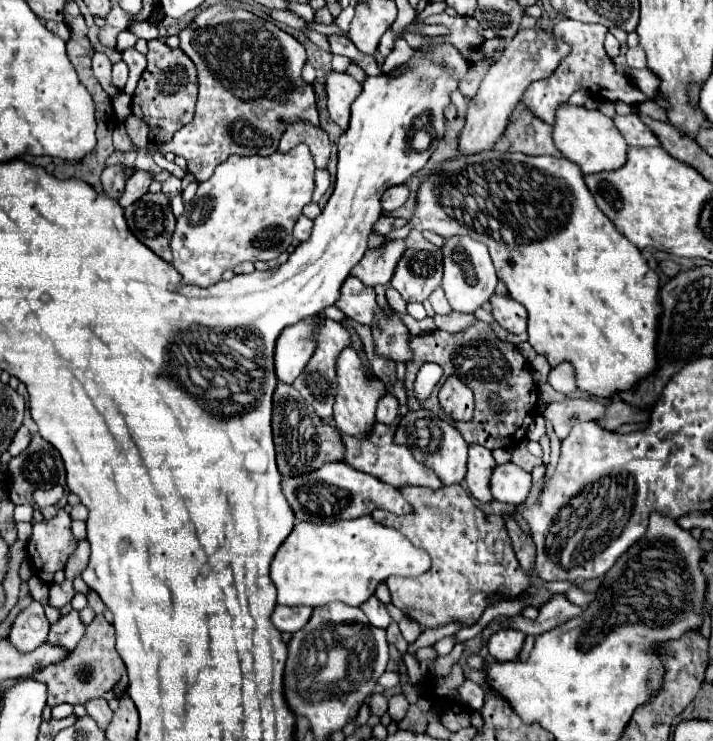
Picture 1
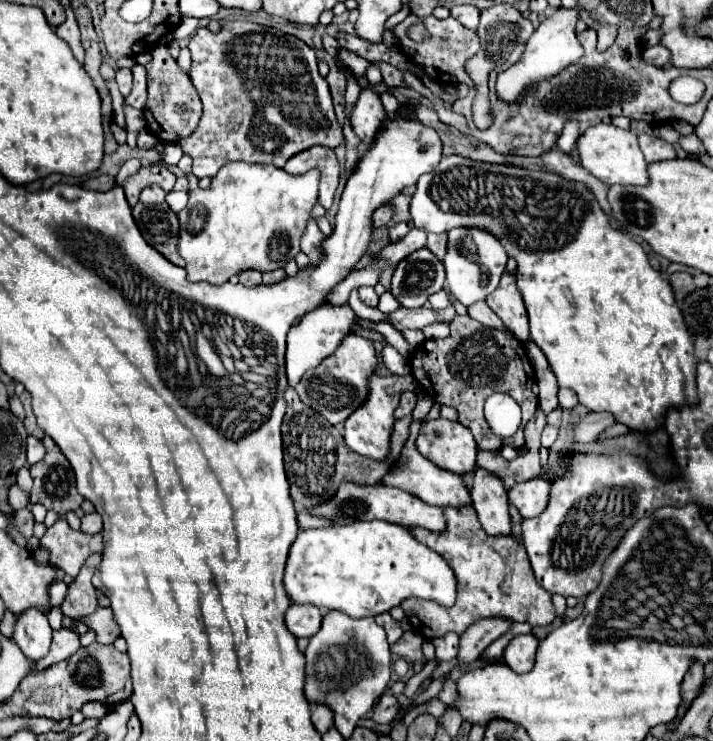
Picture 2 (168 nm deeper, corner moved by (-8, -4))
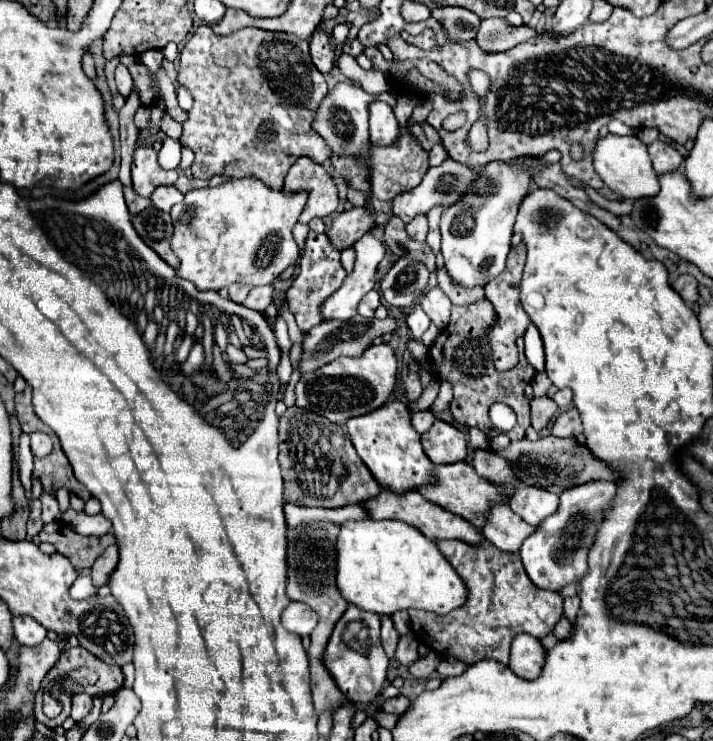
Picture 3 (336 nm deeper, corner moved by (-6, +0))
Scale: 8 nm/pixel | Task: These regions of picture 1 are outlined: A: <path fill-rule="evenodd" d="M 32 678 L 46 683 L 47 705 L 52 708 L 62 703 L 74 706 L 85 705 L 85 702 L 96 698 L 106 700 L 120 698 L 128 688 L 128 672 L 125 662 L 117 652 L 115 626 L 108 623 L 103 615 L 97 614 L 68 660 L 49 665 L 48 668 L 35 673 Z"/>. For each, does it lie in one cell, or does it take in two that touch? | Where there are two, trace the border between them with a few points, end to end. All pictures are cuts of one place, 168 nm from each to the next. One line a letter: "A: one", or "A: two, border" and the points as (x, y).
A: one

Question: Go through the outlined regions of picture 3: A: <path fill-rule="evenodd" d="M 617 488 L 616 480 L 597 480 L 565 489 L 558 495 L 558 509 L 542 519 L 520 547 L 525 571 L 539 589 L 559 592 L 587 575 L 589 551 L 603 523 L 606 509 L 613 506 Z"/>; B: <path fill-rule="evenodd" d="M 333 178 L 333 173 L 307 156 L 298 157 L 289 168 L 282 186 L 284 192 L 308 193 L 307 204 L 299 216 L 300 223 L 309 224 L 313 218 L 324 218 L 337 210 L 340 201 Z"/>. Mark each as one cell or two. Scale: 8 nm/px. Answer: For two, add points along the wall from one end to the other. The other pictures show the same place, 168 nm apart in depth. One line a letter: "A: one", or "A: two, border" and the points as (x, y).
A: one
B: one

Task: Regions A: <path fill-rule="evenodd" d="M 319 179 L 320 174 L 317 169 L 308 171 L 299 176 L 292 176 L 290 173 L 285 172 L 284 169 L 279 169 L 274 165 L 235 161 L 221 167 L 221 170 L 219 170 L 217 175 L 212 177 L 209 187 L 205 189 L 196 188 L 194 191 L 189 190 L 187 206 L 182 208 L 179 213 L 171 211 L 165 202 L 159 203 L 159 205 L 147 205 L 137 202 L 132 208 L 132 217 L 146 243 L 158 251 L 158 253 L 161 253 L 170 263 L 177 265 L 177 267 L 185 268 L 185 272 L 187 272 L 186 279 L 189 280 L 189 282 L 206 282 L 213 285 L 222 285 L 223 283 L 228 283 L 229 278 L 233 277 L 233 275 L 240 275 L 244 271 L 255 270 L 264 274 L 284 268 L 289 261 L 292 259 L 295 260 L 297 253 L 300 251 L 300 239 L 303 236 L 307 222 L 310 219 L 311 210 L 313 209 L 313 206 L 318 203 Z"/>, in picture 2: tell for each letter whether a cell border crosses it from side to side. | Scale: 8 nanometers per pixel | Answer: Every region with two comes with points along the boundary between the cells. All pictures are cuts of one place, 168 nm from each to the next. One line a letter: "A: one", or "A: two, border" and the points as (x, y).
A: two, border (176, 213), (179, 224), (176, 248), (178, 254), (185, 261), (185, 267)

